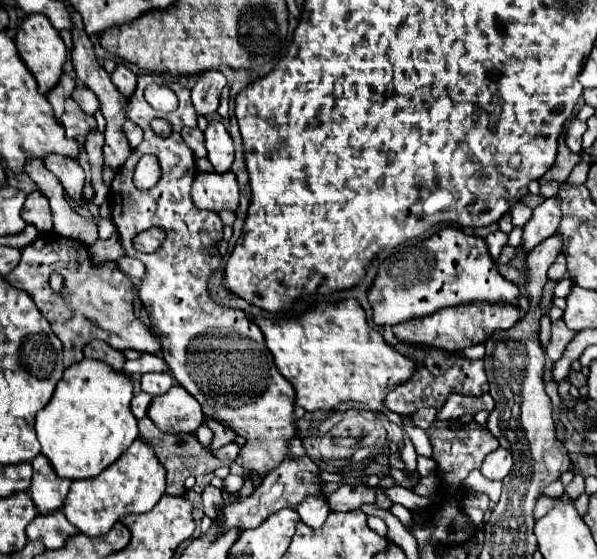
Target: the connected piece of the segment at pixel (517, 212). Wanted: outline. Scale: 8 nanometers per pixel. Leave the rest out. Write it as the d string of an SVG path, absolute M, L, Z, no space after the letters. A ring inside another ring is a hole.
M517 202L510 210L514 227L523 227L532 217L532 209L522 202Z

